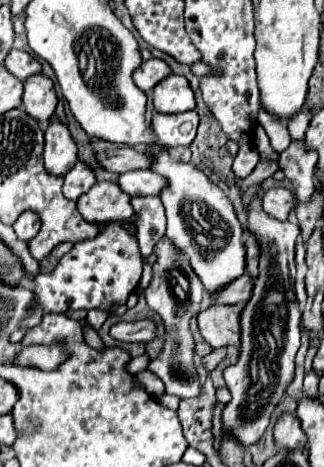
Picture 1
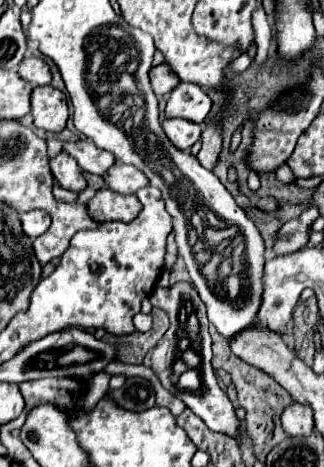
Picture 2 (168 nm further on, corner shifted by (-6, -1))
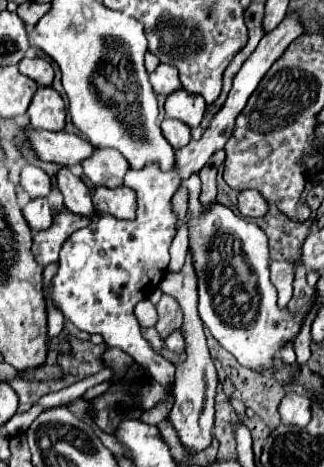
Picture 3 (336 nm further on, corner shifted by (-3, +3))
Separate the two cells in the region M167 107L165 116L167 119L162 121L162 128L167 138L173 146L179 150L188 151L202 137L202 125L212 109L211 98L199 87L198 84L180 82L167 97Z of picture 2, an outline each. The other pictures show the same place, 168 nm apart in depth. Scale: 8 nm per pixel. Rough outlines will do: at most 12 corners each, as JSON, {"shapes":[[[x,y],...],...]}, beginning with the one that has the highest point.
{"shapes":[[[180,82],[167,97],[167,119],[204,125],[211,98],[198,84]],[[165,119],[162,128],[173,146],[188,151],[202,137],[202,125]]]}

